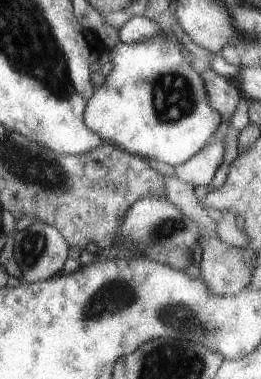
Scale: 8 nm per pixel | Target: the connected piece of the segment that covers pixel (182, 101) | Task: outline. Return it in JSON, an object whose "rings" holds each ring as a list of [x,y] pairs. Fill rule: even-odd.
{"rings":[[[167,20],[164,23],[167,25],[166,32],[157,32],[155,36],[135,44],[120,41],[108,49],[113,68],[105,82],[89,98],[83,122],[89,130],[97,132],[103,141],[111,140],[114,146],[127,150],[129,154],[156,159],[175,167],[191,160],[212,142],[212,136],[222,119],[221,114],[209,106],[205,82],[200,74],[201,67],[197,61],[192,62],[188,52],[183,50],[181,43],[170,33]]]}

